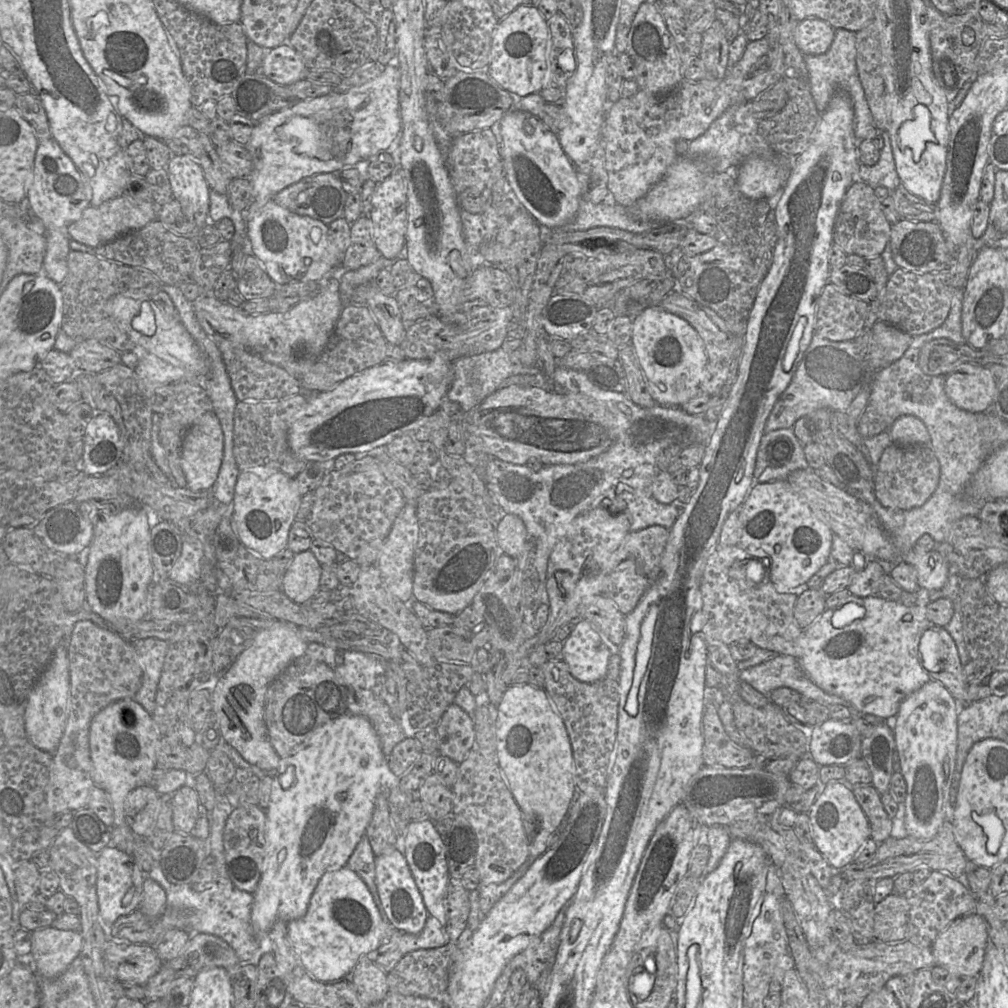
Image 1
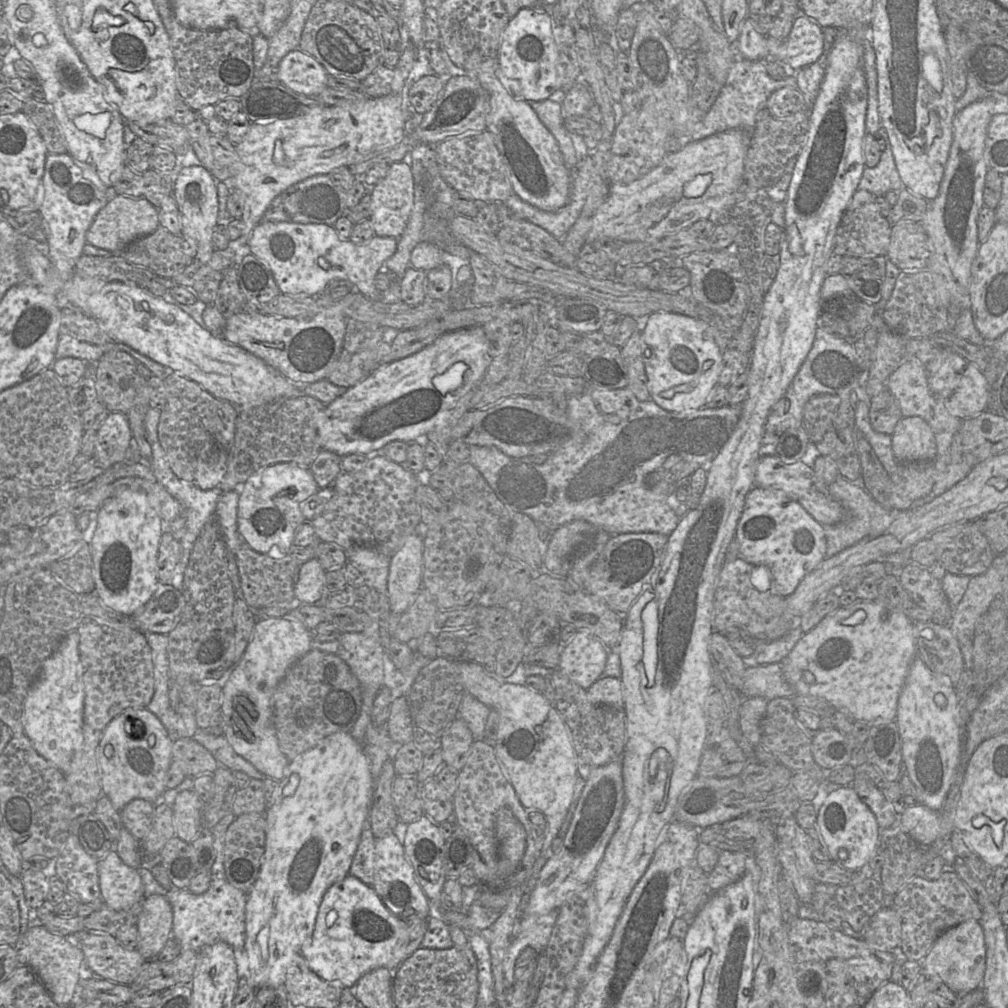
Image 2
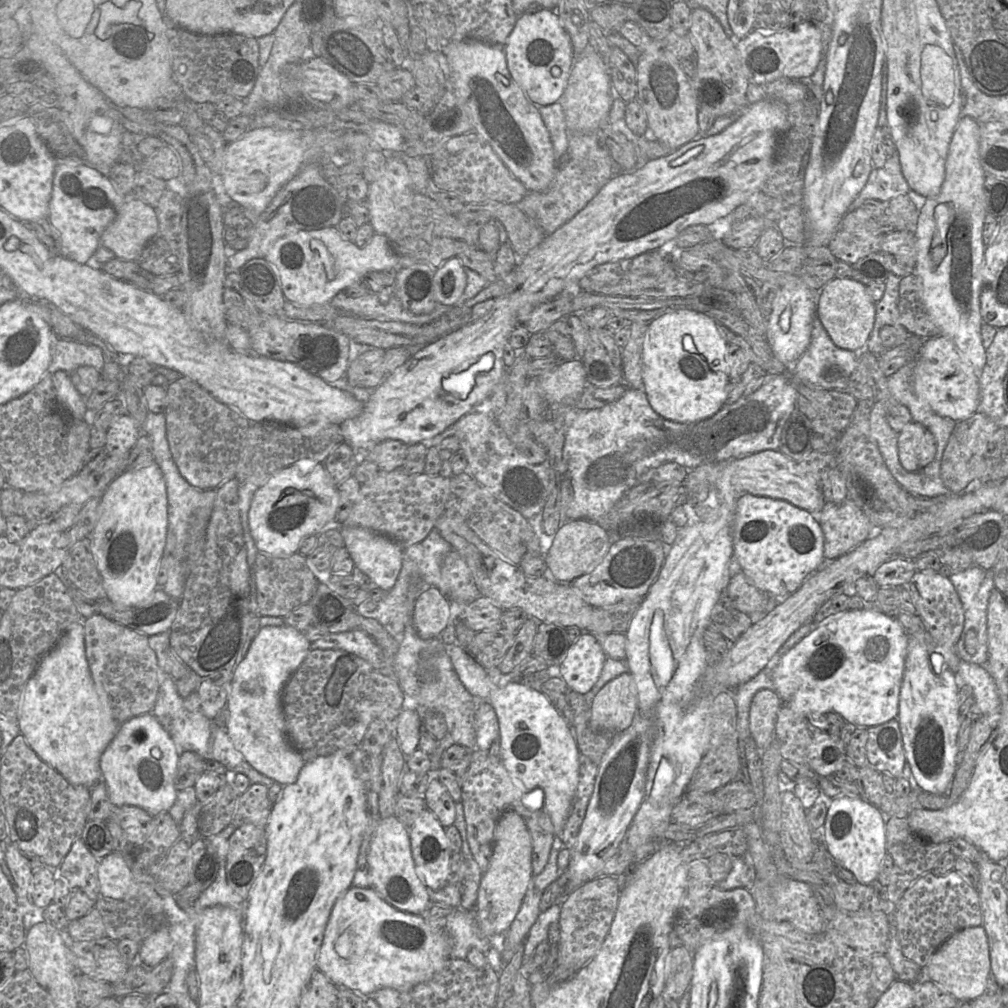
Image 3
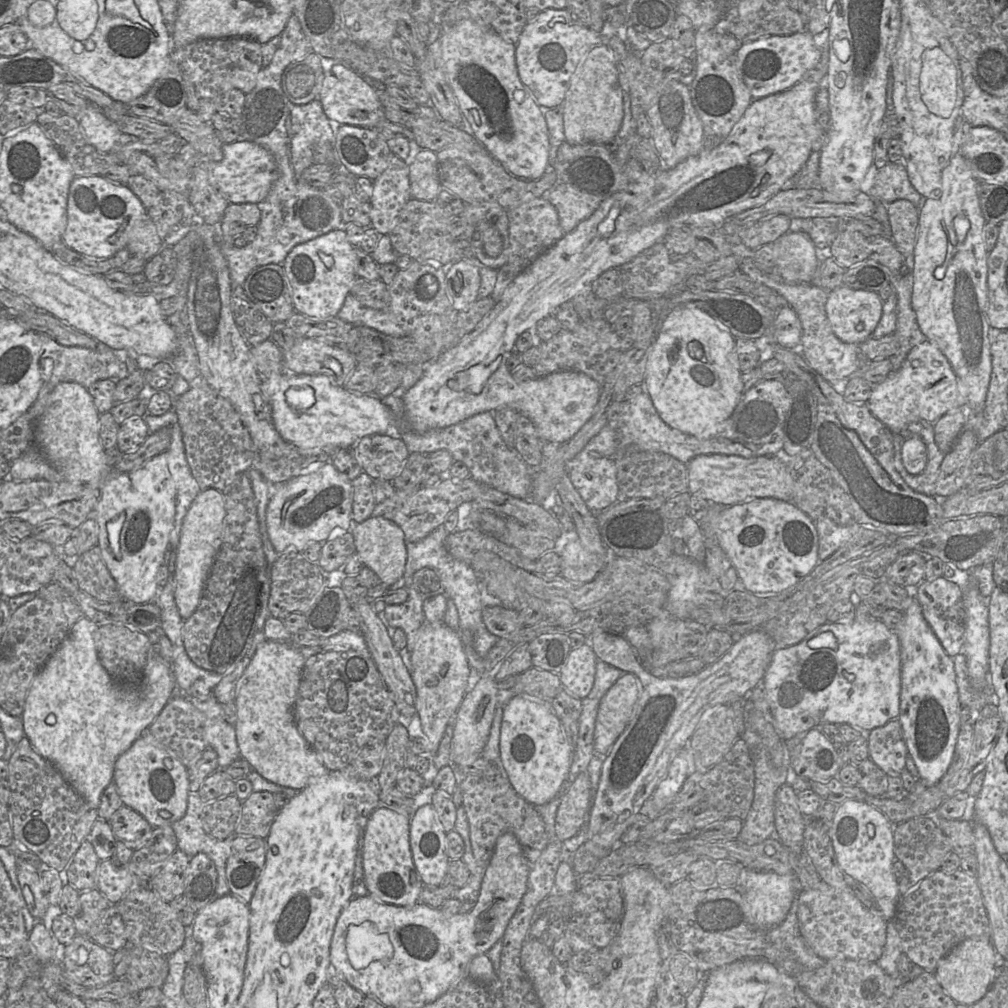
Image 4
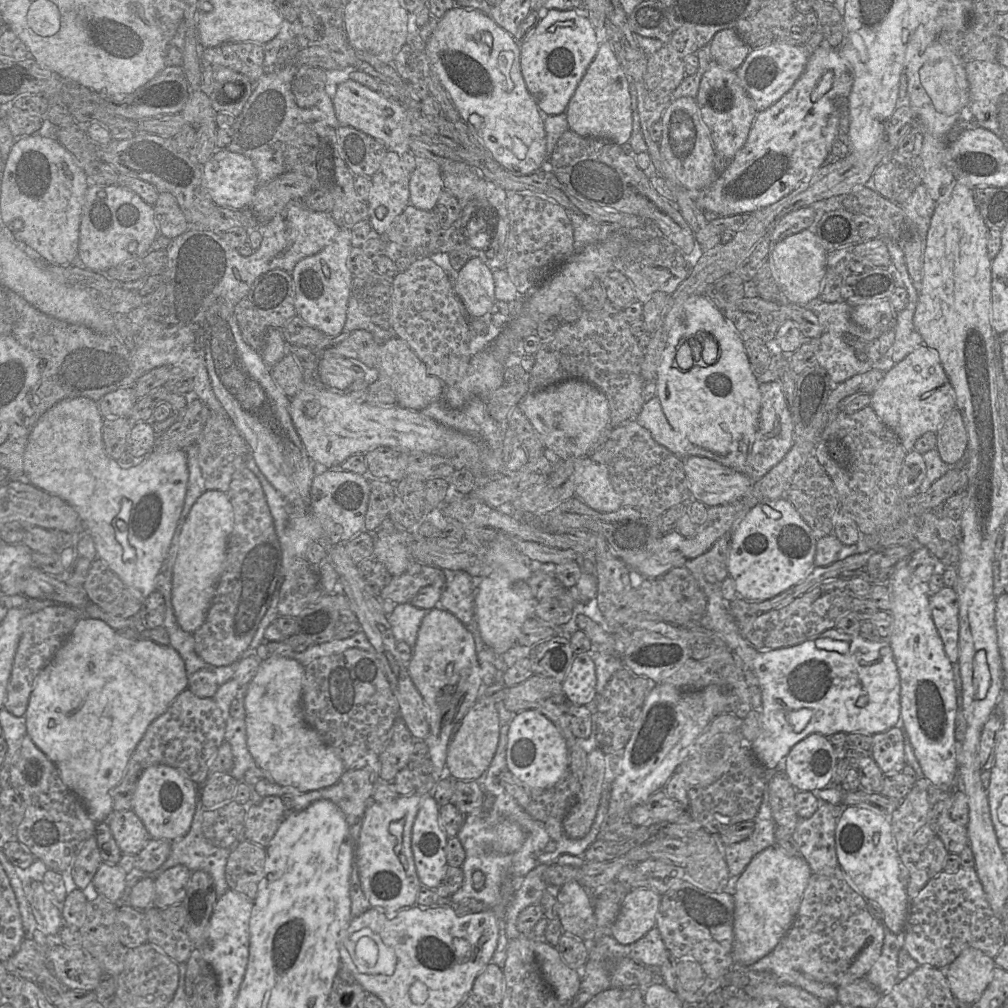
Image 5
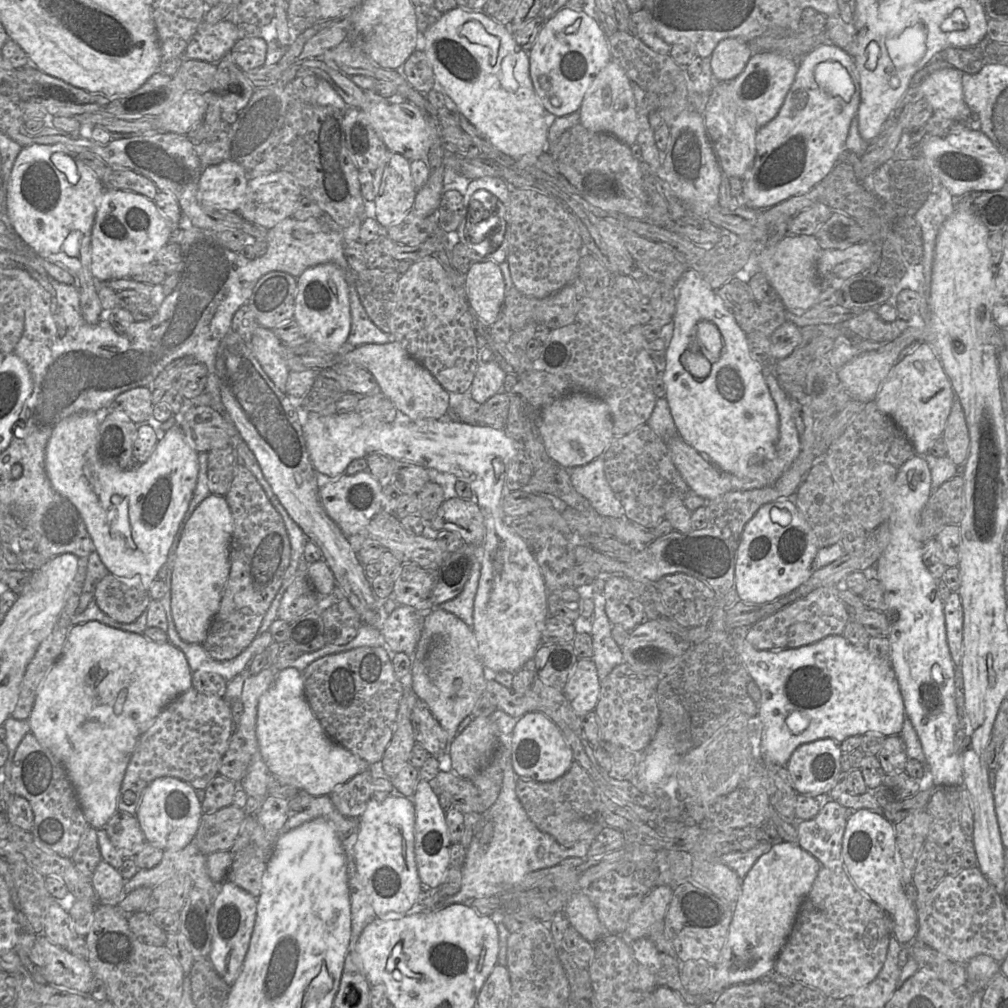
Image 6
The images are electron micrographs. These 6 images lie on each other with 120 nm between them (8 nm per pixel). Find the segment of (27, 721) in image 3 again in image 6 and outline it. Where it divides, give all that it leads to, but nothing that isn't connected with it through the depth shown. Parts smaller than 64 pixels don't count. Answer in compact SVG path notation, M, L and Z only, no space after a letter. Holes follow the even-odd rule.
M89 621L71 626L61 656L39 686L28 721L31 733L36 737L38 742L45 748L48 748L64 766L75 789L84 816L91 827L95 829L105 828L108 820L118 810L118 796L122 781L140 737L151 727L166 706L191 687L192 671L187 659L184 653L170 642L156 643L146 638L144 634L123 631L97 621Z

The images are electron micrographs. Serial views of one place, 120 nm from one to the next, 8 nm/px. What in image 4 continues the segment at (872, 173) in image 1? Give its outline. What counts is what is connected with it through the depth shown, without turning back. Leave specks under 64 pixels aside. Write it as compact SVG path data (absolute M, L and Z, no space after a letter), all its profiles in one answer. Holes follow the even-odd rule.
M903 161L888 162L878 169L870 196L886 204L898 199L906 199L917 207L922 198L922 195L909 181Z

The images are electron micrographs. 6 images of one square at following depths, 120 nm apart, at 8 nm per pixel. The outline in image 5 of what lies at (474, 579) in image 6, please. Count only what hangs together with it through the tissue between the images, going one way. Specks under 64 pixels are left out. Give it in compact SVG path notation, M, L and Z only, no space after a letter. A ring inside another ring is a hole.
M443 570L445 587L436 607L450 612L465 626L475 619L476 580L465 571Z

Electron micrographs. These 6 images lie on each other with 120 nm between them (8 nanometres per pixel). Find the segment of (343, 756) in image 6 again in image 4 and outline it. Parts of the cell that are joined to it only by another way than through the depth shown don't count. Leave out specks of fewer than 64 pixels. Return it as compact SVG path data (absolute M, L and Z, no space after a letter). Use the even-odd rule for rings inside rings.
M265 640L257 647L238 682L234 700L237 708L237 720L234 727L241 757L246 759L251 767L265 779L299 791L304 789L312 779L329 772L303 738L295 722L294 705L305 661L302 654L290 643Z

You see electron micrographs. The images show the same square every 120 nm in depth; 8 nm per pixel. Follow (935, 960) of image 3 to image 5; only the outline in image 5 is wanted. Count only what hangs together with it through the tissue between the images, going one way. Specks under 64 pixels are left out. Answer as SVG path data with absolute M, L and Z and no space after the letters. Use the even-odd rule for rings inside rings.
M966 948L945 969L953 996L972 1005L980 999L993 978L994 959L976 948Z

